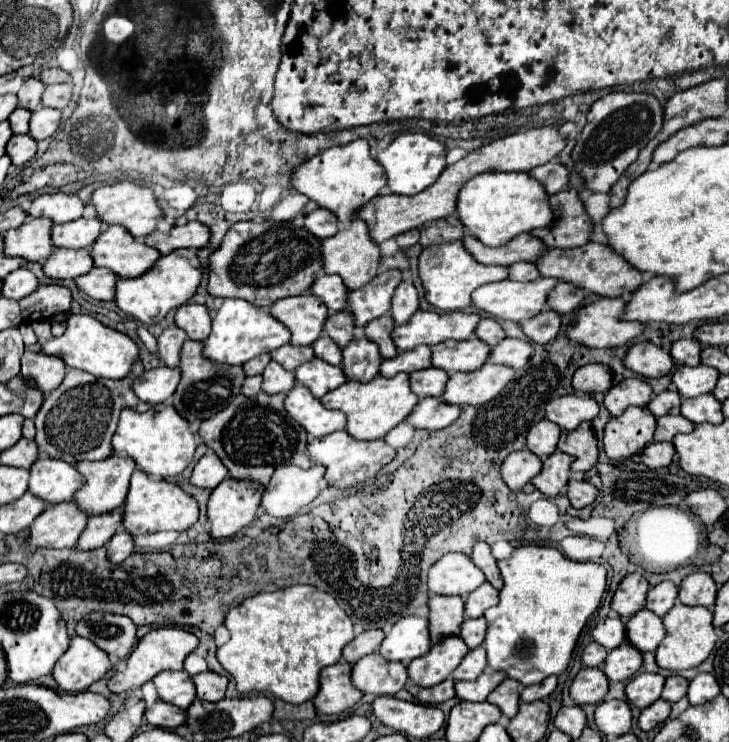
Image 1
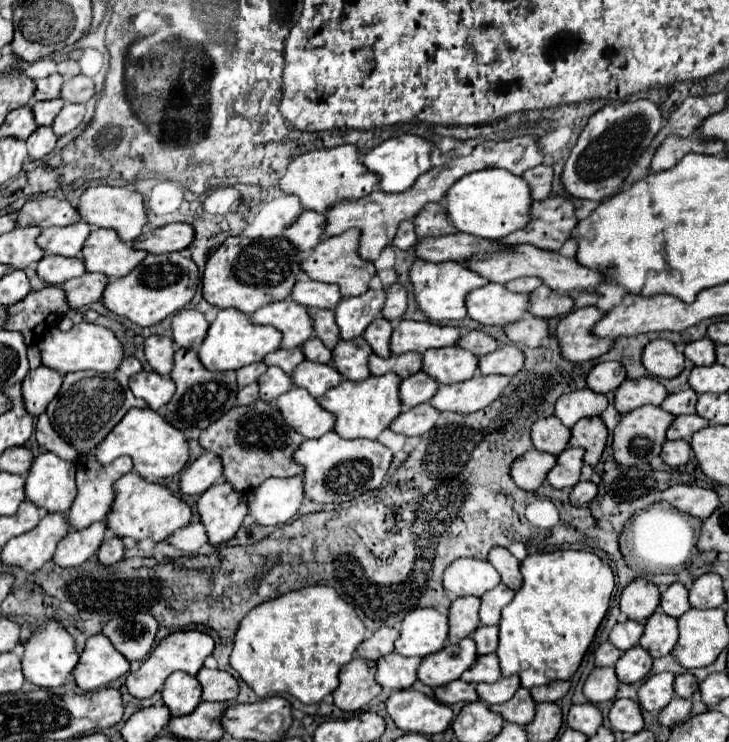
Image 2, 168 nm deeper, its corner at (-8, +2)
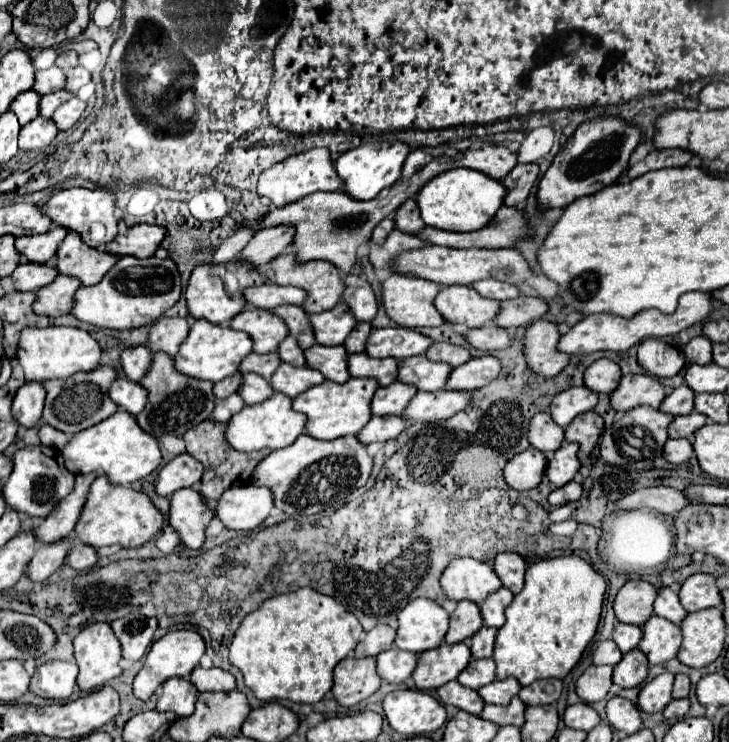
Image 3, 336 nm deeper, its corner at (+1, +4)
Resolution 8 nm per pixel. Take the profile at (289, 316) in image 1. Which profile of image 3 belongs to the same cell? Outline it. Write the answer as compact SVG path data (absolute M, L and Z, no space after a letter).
M244 308L240 314L236 314L230 324L232 330L246 332L254 342L256 354L270 354L276 350L276 346L288 336L288 330L284 330L284 322L280 318L272 318L266 310L256 308Z

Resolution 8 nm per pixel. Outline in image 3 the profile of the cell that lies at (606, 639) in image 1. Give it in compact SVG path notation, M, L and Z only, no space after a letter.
M618 624L614 630L612 640L618 644L618 648L626 654L632 648L638 646L638 642L642 640L642 628L640 626L632 626L632 624Z

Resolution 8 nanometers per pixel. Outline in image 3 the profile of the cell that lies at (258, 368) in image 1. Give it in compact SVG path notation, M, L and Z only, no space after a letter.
M236 372L236 378L224 378L224 380L216 382L216 384L214 384L214 388L212 388L214 398L222 400L222 398L232 396L232 394L240 388L240 376L242 376L242 374L240 374L240 372Z

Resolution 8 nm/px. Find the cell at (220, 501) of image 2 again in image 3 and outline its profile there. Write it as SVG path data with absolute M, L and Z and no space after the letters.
M194 488L176 490L170 498L168 524L176 530L186 548L198 550L204 544L204 530L212 516L212 510L200 502L200 492Z

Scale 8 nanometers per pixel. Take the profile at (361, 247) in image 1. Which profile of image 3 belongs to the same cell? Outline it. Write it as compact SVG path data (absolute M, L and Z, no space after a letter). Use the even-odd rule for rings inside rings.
M292 252L280 254L276 260L270 262L270 268L260 272L260 276L266 282L274 282L280 286L298 286L302 290L306 290L306 300L302 304L306 314L316 314L322 310L330 310L332 306L336 306L340 302L340 294L344 290L344 282L340 272L336 270L336 266L332 266L330 262L322 262L322 260L312 260L312 262L304 262L304 264L296 264L292 258ZM276 274L276 278L274 278Z

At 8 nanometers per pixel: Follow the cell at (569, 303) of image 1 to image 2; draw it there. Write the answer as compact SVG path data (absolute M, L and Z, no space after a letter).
M545 284L531 294L531 314L539 318L557 318L565 316L573 310L575 300L569 294L557 294L549 290Z

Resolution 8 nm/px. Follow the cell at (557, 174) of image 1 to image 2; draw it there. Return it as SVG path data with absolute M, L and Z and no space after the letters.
M539 164L533 170L527 170L523 178L529 182L533 200L545 200L551 194L551 182L553 182L553 168L547 164Z

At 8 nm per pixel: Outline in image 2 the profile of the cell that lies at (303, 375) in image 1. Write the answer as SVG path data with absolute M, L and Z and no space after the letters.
M311 360L301 362L293 372L295 386L307 388L313 398L321 398L329 388L335 388L337 384L341 384L341 380L343 376L331 364L319 364Z

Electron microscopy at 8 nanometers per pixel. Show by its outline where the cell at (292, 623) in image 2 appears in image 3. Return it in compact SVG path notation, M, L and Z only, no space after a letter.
M300 588L290 594L274 596L266 600L258 610L250 612L234 634L230 644L230 662L244 674L246 686L254 690L256 698L262 702L292 700L300 704L320 702L332 688L334 666L350 656L360 640L362 626L354 614L350 614L332 596L324 596L312 588Z

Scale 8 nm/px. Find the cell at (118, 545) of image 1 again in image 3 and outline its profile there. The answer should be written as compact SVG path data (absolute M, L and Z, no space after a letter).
M76 542L76 546L68 552L66 556L66 564L74 570L90 570L98 560L98 554L92 546Z

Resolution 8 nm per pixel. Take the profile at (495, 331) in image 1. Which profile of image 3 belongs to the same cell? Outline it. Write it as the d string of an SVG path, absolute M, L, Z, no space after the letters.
M444 342L442 344L432 344L426 350L424 356L428 360L432 360L432 362L446 362L452 368L456 368L456 366L460 366L460 364L464 364L464 362L470 360L470 354L468 354L466 348L454 346L454 344L444 344Z

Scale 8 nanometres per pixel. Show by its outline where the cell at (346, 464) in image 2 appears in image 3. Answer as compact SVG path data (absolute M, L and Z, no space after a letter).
M306 434L298 436L294 444L284 450L270 452L252 472L254 486L266 486L272 490L274 506L292 518L304 518L318 512L326 512L342 502L348 494L362 488L370 476L372 458L366 446L360 446L354 436L342 436L336 440L316 440Z

